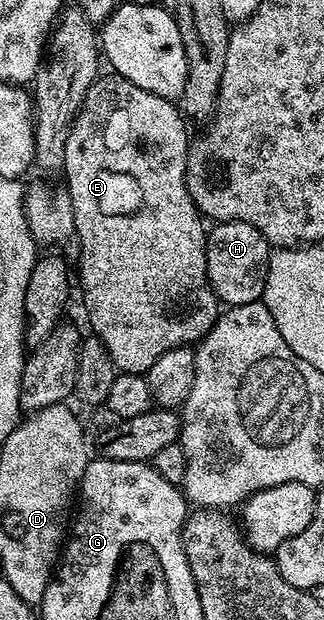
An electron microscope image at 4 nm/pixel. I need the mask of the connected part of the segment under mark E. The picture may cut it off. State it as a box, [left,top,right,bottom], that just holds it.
[63,74,219,373]

